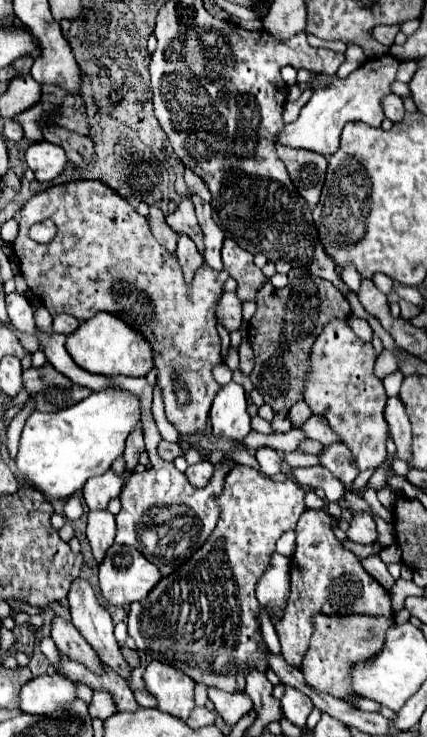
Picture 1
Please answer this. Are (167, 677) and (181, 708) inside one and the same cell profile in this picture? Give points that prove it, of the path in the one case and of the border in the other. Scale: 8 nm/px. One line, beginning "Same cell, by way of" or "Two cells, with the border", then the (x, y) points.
Same cell, by way of (177, 688)

